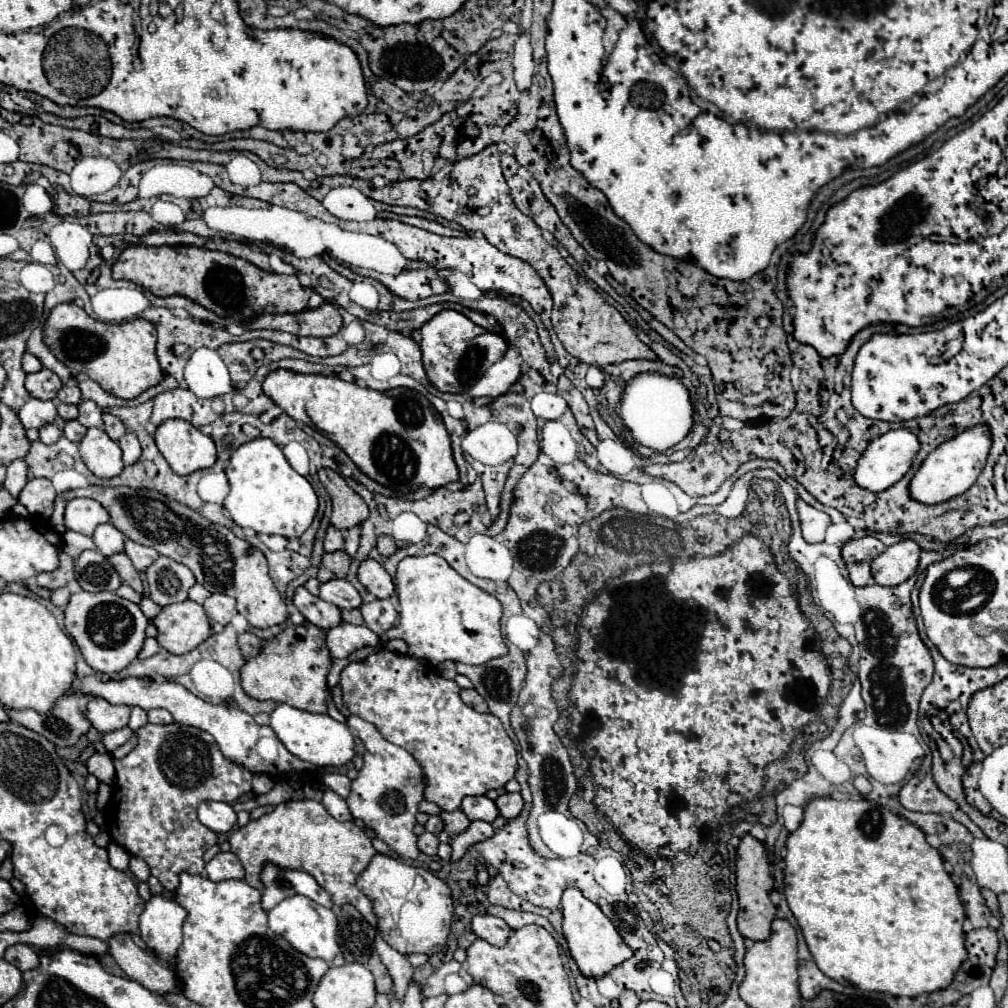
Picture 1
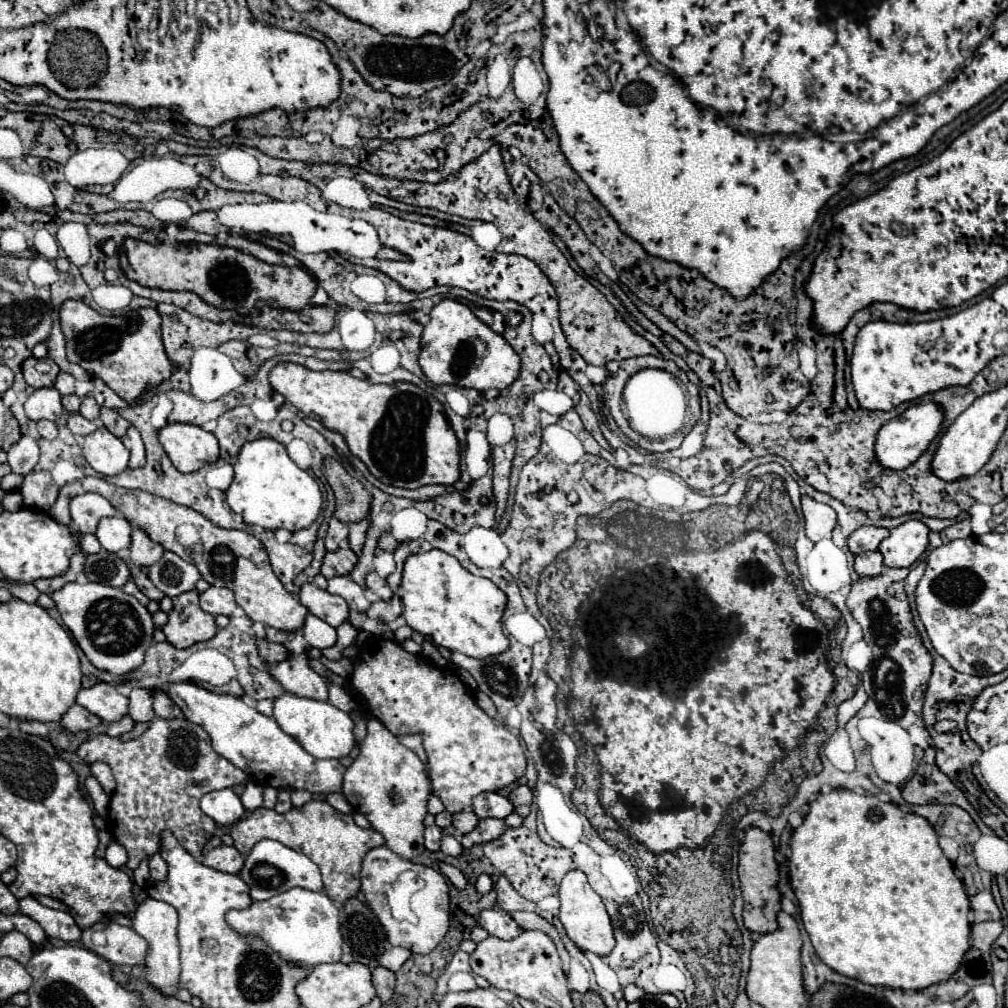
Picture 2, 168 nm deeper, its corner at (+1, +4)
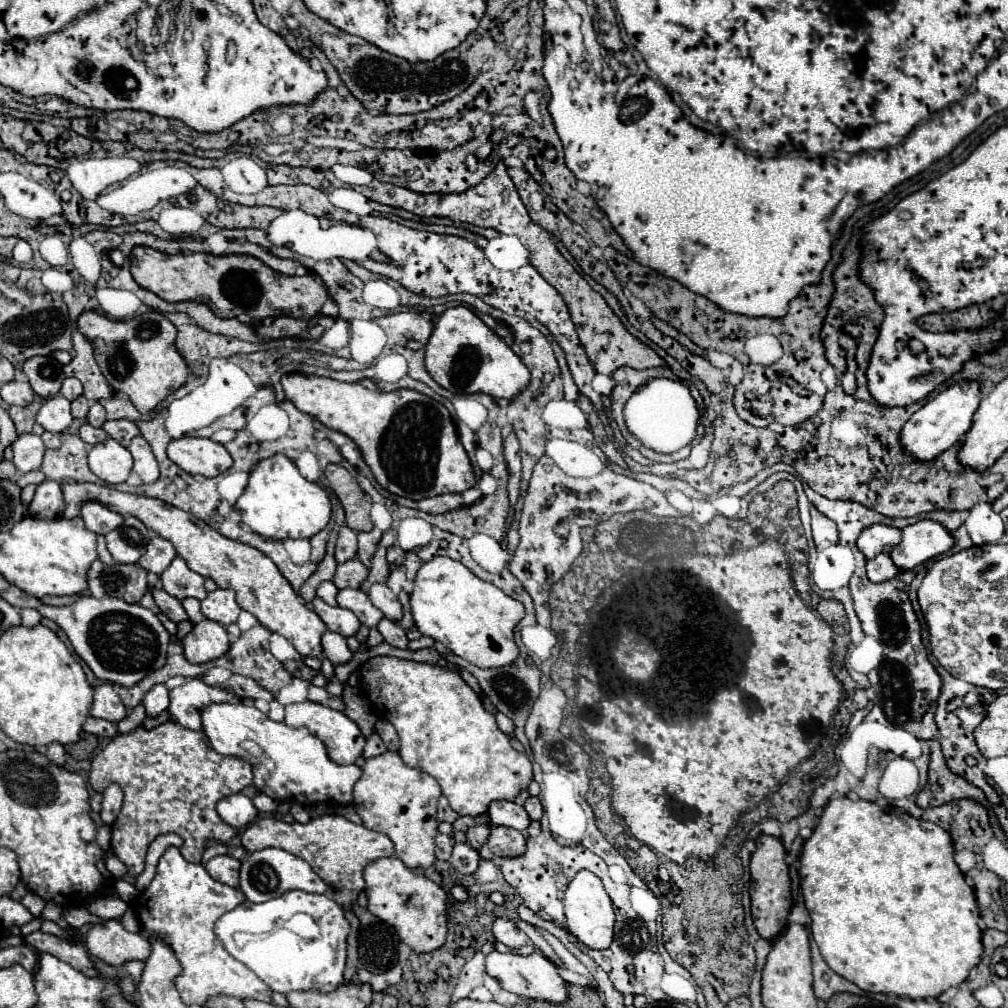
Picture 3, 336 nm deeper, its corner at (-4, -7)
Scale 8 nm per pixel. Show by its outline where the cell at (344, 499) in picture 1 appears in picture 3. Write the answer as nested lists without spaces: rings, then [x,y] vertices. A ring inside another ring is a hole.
[[[328,464],[326,478],[346,510],[346,526],[356,532],[370,532],[370,500],[358,486],[356,478],[340,464]]]

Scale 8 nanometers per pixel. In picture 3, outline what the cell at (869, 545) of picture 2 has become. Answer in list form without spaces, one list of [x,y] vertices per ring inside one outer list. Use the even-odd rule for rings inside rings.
[[[872,524],[870,528],[864,528],[860,532],[858,548],[870,560],[880,552],[890,552],[894,546],[900,544],[900,540],[902,540],[902,532],[898,528],[888,524]]]

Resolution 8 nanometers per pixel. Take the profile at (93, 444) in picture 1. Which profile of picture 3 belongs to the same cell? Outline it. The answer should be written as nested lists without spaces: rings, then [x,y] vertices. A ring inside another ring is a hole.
[[[108,438],[88,452],[88,464],[90,470],[106,484],[120,484],[126,482],[132,470],[132,456],[120,442]]]

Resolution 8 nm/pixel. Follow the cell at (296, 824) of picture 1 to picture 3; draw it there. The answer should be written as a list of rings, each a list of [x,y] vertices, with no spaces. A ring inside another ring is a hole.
[[[262,816],[244,830],[242,846],[248,852],[256,852],[268,846],[282,848],[302,858],[336,892],[332,898],[344,908],[350,908],[358,892],[364,888],[364,878],[362,878],[364,866],[378,858],[394,856],[394,844],[386,834],[354,824],[344,816],[320,816],[310,820],[308,824],[300,824],[300,822],[288,824],[274,816]]]

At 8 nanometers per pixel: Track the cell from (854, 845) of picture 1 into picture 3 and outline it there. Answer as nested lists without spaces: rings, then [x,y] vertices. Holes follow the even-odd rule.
[[[846,796],[842,798],[832,798],[824,814],[820,816],[818,826],[814,828],[814,834],[806,840],[800,856],[802,868],[802,896],[806,900],[806,908],[812,918],[812,936],[820,948],[822,958],[826,964],[842,978],[854,982],[858,988],[866,992],[882,992],[882,994],[898,994],[898,996],[910,996],[910,998],[938,998],[942,992],[946,992],[952,986],[958,986],[964,982],[970,974],[970,970],[978,964],[982,958],[982,930],[978,926],[980,922],[980,910],[976,904],[974,890],[966,884],[964,874],[954,862],[954,846],[950,834],[928,820],[918,820],[910,814],[898,814],[898,812],[884,812],[876,802],[868,800],[850,800]]]

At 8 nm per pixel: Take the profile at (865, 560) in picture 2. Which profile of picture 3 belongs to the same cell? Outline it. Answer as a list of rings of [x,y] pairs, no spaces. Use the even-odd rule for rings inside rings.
[[[882,552],[876,558],[866,562],[866,572],[868,572],[868,578],[872,582],[886,582],[886,580],[894,578],[900,572],[900,568],[892,562],[890,554]]]

